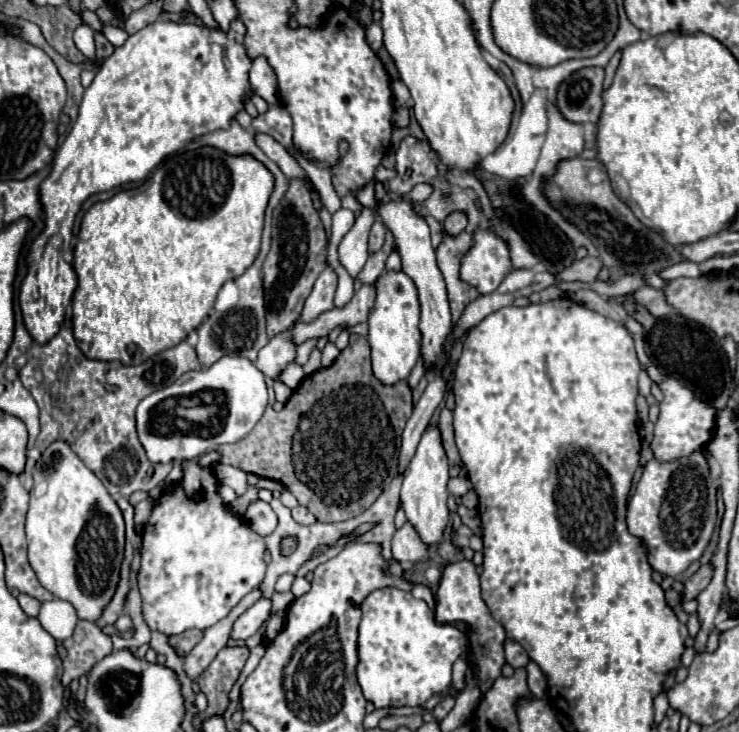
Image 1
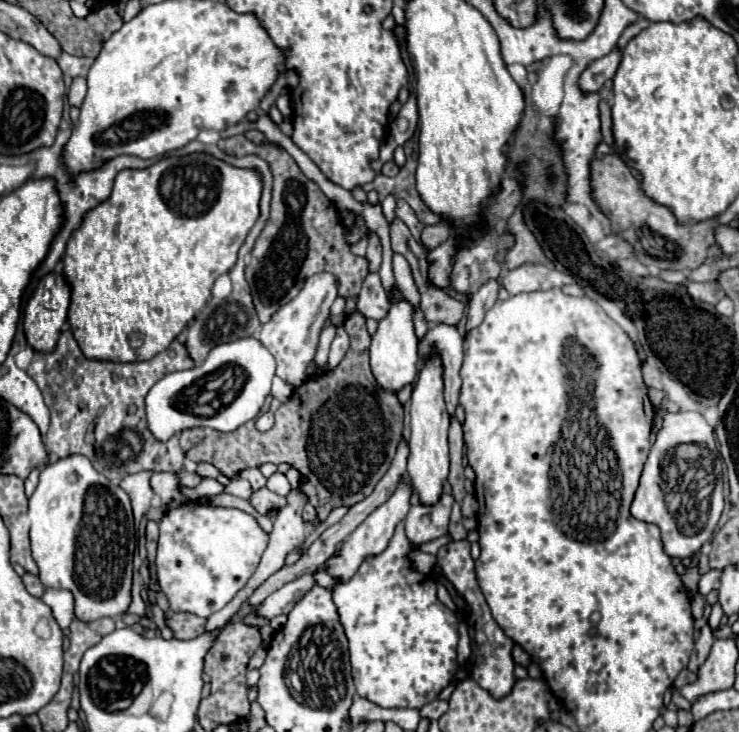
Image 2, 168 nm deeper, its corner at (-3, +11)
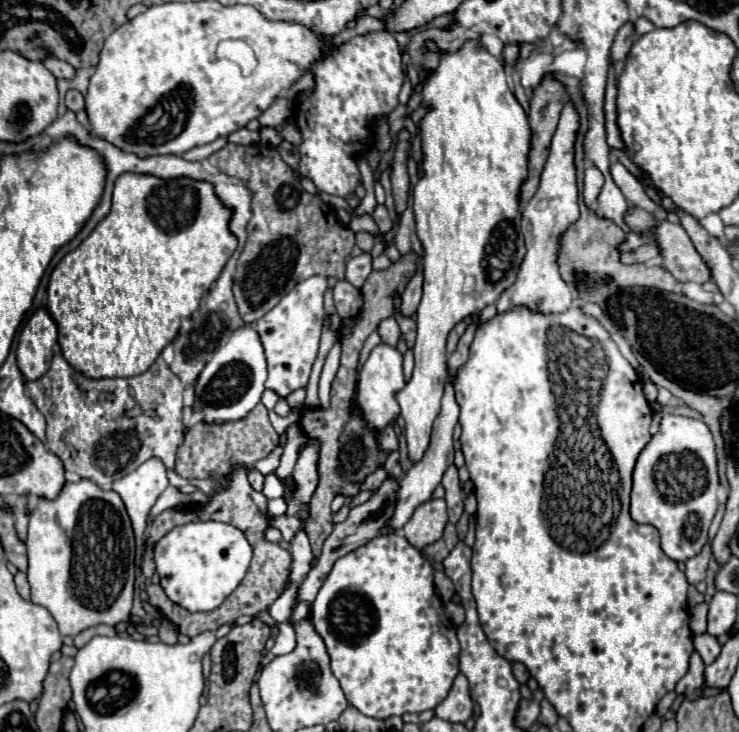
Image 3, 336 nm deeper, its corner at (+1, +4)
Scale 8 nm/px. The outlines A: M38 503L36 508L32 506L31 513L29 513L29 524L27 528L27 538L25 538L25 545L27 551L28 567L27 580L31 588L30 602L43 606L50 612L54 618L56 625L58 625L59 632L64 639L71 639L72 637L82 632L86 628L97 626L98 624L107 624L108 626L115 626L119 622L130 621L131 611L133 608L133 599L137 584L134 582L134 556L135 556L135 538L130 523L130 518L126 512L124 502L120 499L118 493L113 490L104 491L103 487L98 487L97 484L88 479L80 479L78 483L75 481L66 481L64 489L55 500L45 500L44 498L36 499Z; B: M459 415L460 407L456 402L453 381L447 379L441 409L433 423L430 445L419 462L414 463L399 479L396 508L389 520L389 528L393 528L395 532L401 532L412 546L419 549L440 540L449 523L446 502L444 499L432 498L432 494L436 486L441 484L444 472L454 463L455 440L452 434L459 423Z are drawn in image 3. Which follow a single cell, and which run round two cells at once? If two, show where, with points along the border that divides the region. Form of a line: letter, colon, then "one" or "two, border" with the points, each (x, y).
A: one
B: two, border (432, 498), (424, 501), (411, 514), (400, 529), (401, 531)

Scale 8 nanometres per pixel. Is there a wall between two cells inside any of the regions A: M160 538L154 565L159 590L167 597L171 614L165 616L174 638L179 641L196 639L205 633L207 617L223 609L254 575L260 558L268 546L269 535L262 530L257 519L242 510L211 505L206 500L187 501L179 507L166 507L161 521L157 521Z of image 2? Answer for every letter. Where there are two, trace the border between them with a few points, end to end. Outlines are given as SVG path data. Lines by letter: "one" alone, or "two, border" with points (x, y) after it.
A: two, border (171, 613), (191, 612), (194, 615), (206, 618)

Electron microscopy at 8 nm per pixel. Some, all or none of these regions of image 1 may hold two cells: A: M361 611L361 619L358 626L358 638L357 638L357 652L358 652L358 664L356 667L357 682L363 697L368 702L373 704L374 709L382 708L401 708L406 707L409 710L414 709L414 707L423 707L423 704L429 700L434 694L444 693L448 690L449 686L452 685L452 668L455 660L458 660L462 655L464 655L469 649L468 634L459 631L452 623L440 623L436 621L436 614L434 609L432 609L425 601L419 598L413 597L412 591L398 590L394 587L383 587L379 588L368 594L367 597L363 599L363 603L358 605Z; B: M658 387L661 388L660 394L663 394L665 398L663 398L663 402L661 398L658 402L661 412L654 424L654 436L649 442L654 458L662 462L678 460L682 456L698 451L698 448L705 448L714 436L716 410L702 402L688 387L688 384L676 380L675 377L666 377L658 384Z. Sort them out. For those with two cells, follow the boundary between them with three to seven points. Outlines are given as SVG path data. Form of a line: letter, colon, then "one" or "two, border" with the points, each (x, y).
A: one
B: one

